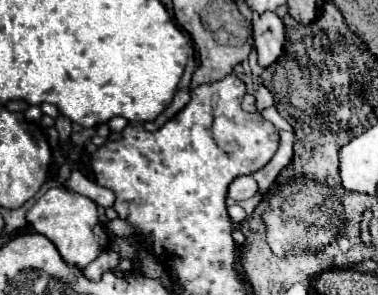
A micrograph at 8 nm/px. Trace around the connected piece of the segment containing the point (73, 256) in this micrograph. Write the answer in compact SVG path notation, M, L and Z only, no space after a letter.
M52 187L46 191L46 195L42 195L34 207L26 213L26 219L30 225L34 225L36 233L46 235L58 249L58 253L62 255L62 259L76 267L76 269L84 269L86 265L90 265L104 249L108 249L110 239L104 231L104 227L98 221L98 209L96 205L82 195L70 193L62 187Z

